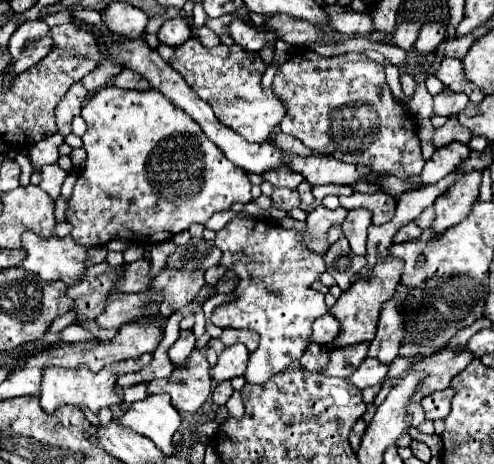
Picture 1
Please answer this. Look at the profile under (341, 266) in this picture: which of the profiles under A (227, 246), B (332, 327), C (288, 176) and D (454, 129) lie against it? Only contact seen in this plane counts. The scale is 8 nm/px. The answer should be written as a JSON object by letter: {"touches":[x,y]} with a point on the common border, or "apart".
{"A":{"touches":[324,263]},"B":"apart","C":"apart","D":"apart"}

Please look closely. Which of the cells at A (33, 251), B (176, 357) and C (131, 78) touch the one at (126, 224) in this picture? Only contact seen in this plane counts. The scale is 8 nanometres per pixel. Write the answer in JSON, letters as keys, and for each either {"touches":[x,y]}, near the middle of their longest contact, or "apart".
{"A":{"touches":[77,242]},"B":"apart","C":{"touches":[129,89]}}

